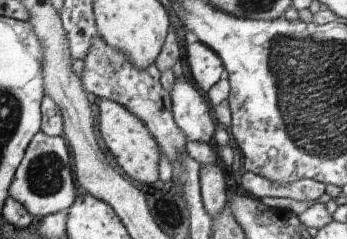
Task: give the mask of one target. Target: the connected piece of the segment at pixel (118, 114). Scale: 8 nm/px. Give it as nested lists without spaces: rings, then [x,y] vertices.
[[[101,99],[99,119],[100,126],[98,128],[101,130],[101,138],[105,140],[105,146],[112,151],[117,162],[125,168],[125,173],[129,178],[133,178],[137,182],[145,182],[145,184],[157,182],[160,174],[160,146],[143,120],[133,115],[127,107],[108,99]]]

